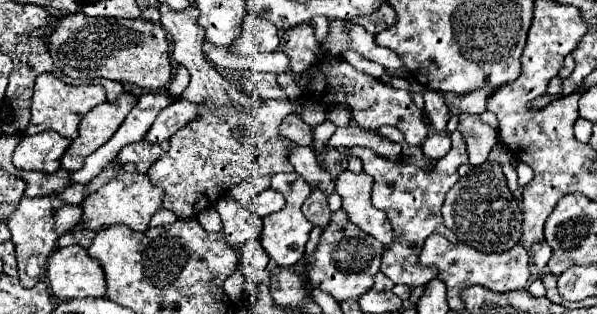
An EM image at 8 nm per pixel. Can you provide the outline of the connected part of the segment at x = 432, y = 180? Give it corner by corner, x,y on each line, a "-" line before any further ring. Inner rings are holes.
455,130
451,134
451,150
443,158
439,158
435,162
435,168
431,168
431,170
417,168
417,166
409,164
407,160
383,158
383,156
375,154
373,150
363,148
363,146
349,148
349,154
361,158
363,172
373,176
373,180
375,180
373,194
371,194
373,206
383,210
387,214
391,226
393,226
395,238
393,238
391,246
385,250
385,254
383,254
381,272
387,274
395,284
407,284
411,288
431,282
437,276
435,270
421,268
419,262
417,262
417,256
419,256
419,250
421,250
425,238
429,234
433,234
433,232
443,234
449,242
457,242
457,236
449,228
445,228
445,224
441,220
441,206
445,202
447,190
459,178
457,168
468,163
467,144
465,144
461,132

